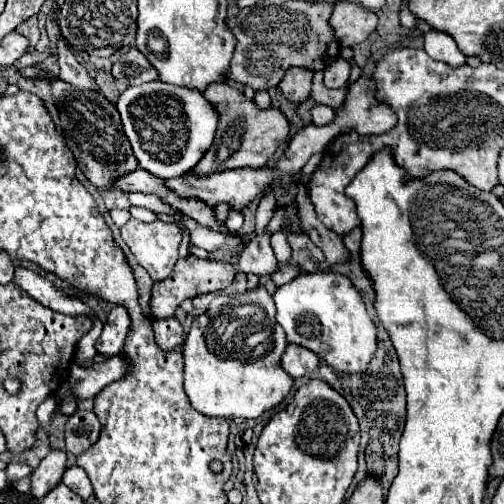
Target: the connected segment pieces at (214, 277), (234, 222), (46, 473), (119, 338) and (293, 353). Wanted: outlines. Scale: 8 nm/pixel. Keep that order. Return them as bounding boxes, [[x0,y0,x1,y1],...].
[[150,256,236,320],[224,210,244,234],[30,450,66,498],[96,306,130,356],[282,344,320,378]]

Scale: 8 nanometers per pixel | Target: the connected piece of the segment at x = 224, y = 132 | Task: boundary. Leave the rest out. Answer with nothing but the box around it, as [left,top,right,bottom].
[194,84,290,174]

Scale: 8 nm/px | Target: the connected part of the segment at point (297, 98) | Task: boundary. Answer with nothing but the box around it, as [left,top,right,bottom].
[280,68,314,104]

